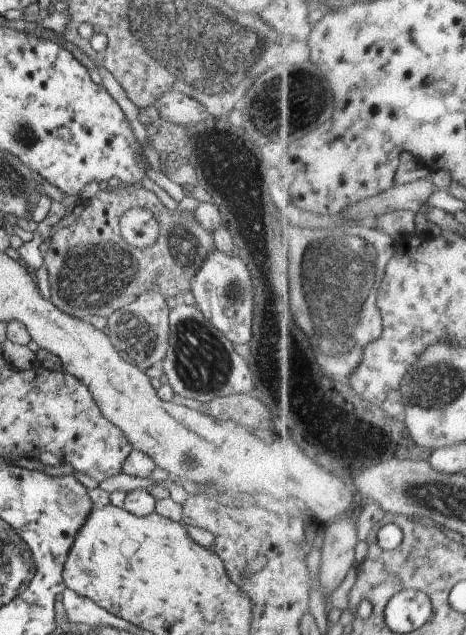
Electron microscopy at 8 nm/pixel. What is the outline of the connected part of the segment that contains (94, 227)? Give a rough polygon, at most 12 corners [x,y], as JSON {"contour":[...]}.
{"contour":[[82,203],[49,237],[50,303],[80,321],[141,293],[186,295],[215,249],[189,212],[143,205],[160,231],[138,249],[121,212]]}

